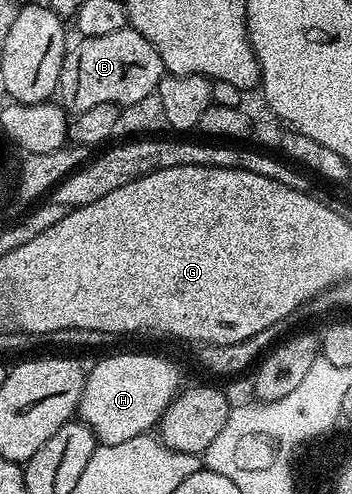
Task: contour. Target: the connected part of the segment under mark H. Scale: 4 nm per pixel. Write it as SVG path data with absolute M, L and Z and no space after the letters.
M110 354L102 358L94 367L89 367L86 375L86 387L82 389L82 398L78 401L76 414L92 431L101 445L123 443L132 437L140 437L151 431L162 417L162 413L180 393L183 385L178 370L166 358L158 354Z

